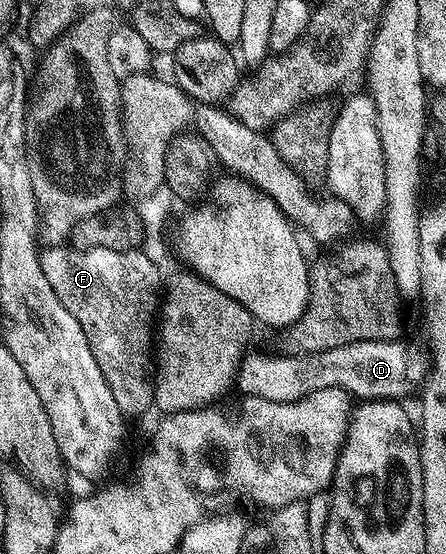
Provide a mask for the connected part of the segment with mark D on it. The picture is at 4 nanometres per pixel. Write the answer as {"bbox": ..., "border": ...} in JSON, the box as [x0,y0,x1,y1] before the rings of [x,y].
{"bbox":[238,340,408,401],"border":[[[399,340],[394,341],[359,341],[358,343],[350,343],[342,347],[334,347],[326,351],[318,351],[317,353],[301,353],[299,355],[279,355],[280,357],[266,357],[262,353],[249,352],[244,360],[240,362],[240,372],[238,374],[238,389],[240,385],[240,393],[249,397],[261,397],[262,399],[270,399],[271,401],[301,401],[304,397],[310,396],[314,391],[322,391],[326,387],[338,387],[345,389],[347,393],[351,393],[353,398],[363,399],[364,401],[396,401],[408,389],[408,353],[400,346]]]}

